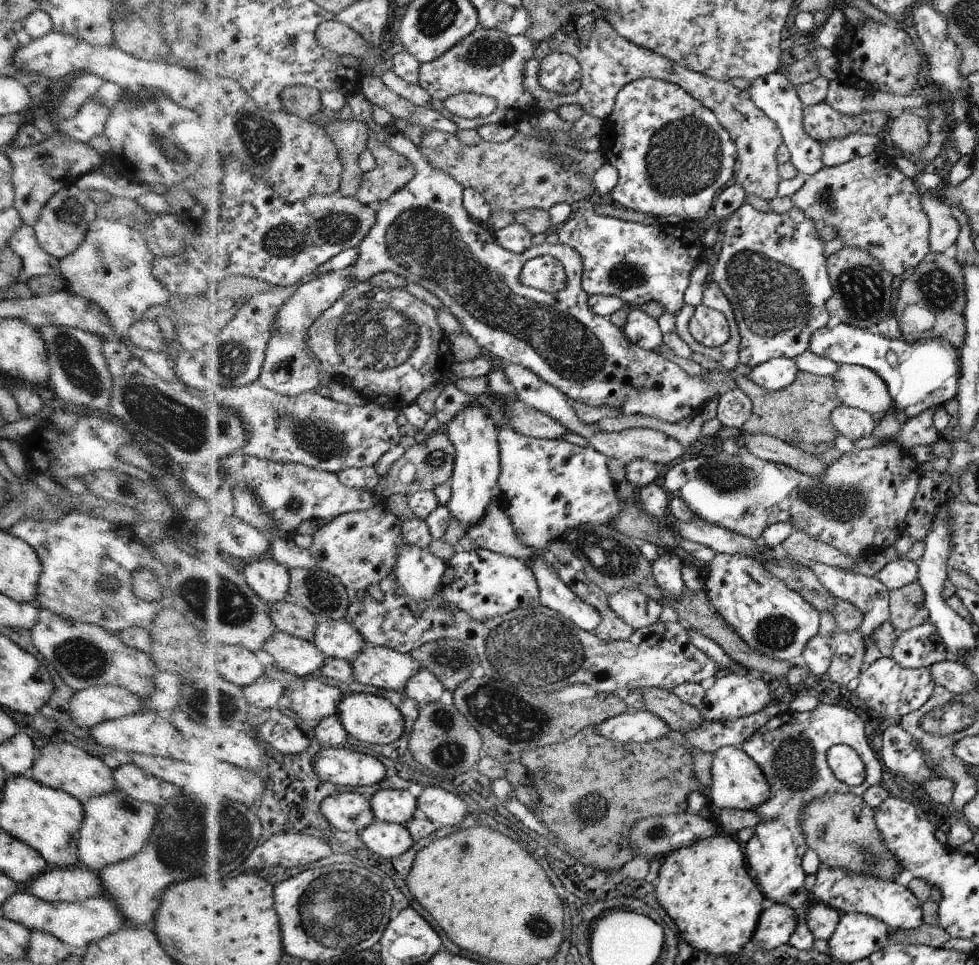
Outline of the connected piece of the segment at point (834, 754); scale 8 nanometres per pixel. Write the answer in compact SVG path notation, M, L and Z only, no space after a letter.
M834 745L826 754L835 778L850 787L861 786L867 776L864 762L850 745Z

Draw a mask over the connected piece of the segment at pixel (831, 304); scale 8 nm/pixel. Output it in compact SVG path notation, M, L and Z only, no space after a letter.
M844 245L842 250L827 260L827 272L834 288L834 293L827 302L827 310L832 317L838 316L842 323L866 329L875 328L892 312L890 284L894 280L894 274L886 271L870 252Z

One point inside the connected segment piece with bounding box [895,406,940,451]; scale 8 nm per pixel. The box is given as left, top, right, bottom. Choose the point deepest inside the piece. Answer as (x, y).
(917, 431)

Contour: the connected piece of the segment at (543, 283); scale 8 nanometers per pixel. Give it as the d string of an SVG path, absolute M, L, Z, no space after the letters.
M550 255L532 259L522 271L520 281L528 287L554 295L567 286L563 264Z

